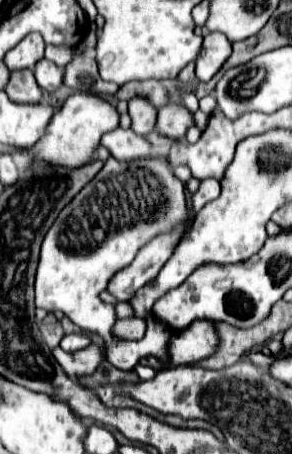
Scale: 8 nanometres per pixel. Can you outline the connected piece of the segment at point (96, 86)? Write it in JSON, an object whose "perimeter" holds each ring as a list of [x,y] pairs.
{"perimeter":[[[93,53],[75,55],[73,61],[69,61],[65,65],[63,85],[71,87],[75,91],[91,91],[91,93],[99,93],[99,95],[113,95],[119,89],[119,85],[103,81],[99,77]]]}

